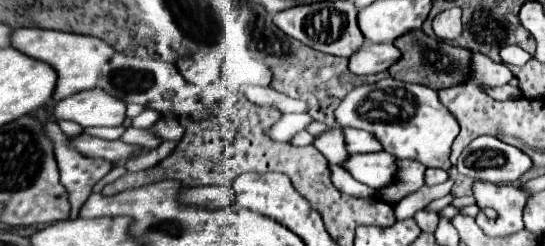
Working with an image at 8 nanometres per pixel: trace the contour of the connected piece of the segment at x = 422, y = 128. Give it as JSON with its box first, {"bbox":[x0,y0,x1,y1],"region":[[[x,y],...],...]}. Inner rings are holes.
{"bbox":[336,78,460,166],"region":[[[394,78],[354,88],[340,102],[336,120],[344,128],[360,128],[374,134],[384,150],[396,158],[418,158],[424,166],[450,166],[450,146],[460,130],[456,118],[440,102],[436,90],[422,84],[406,84]]]}

